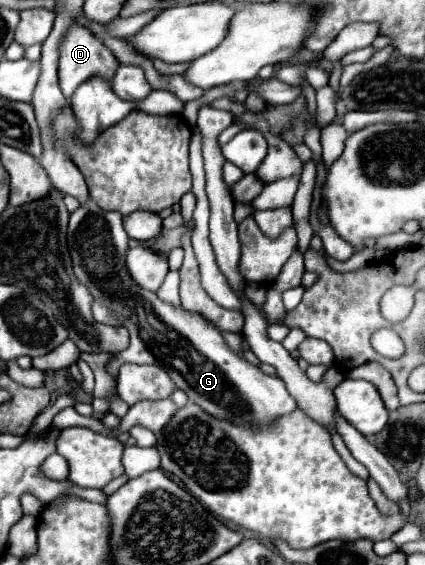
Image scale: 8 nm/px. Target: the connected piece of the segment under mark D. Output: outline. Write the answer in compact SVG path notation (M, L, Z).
M72 25L66 31L66 35L64 35L62 43L60 43L58 53L60 53L60 59L58 59L58 81L60 81L60 89L62 89L62 93L66 97L70 97L76 91L76 87L80 83L84 83L86 79L90 79L92 75L102 75L104 79L110 81L112 73L116 71L116 65L118 65L116 57L110 53L110 49L106 49L104 43L100 39L96 39L82 25Z

